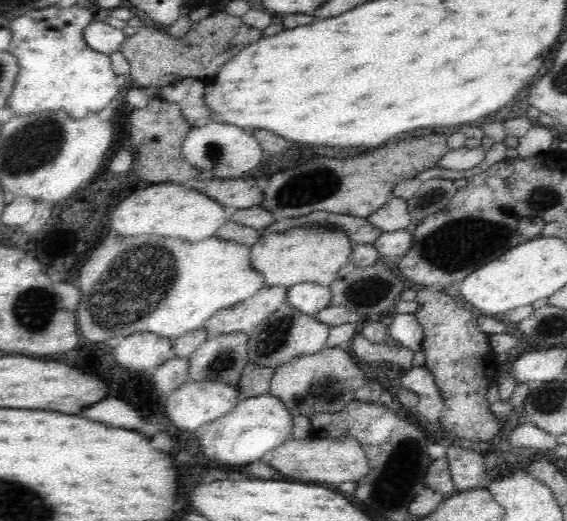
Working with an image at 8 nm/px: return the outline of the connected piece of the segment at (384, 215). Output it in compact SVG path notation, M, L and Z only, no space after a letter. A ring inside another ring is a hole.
M392 197L392 200L367 216L368 222L382 232L405 229L411 223L406 201L406 198Z

